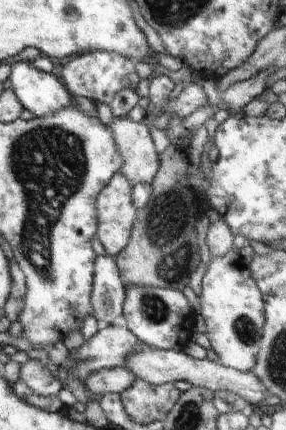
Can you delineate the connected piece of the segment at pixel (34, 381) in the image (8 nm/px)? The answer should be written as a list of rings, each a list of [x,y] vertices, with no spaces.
[[[30,359],[20,367],[20,378],[42,397],[58,396],[62,384],[51,366],[44,366],[40,361]]]

